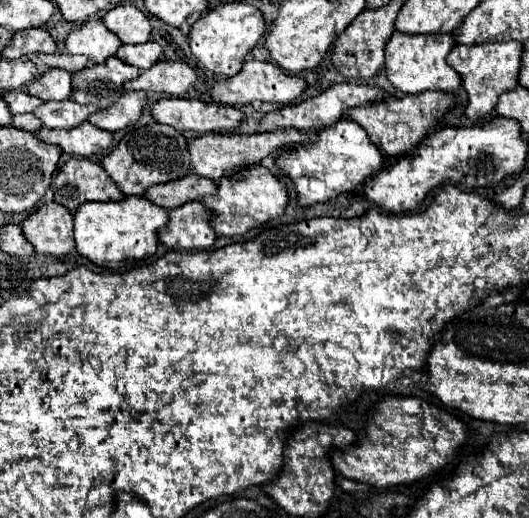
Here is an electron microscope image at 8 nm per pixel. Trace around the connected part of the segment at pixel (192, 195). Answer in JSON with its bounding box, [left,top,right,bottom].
[146,174,218,210]

